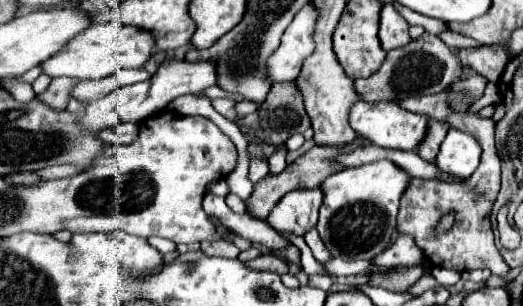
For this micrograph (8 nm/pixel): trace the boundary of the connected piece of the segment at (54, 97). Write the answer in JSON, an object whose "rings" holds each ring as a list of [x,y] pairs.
{"rings":[[[61,77],[61,79],[53,79],[49,83],[49,87],[37,95],[37,99],[41,103],[45,103],[47,107],[55,109],[55,111],[63,111],[71,99],[69,91],[71,91],[71,85],[75,85],[77,81],[71,81],[67,77]]]}

